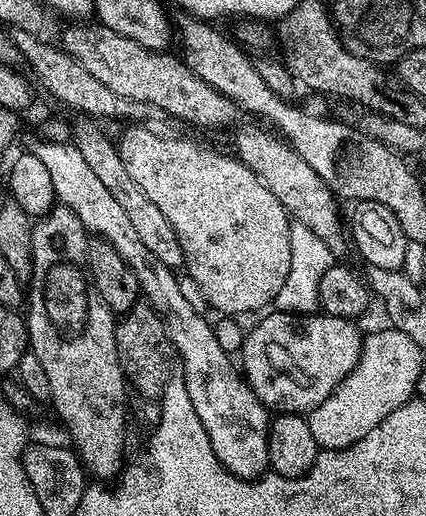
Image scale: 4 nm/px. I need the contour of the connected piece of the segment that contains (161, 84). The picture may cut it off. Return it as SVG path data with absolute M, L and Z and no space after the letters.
M70 24L62 34L61 49L75 58L84 69L92 72L100 84L132 100L156 104L171 119L191 122L194 126L230 126L240 115L239 106L228 96L216 92L204 80L200 80L191 70L182 65L181 59L170 52L159 52L112 32L97 24Z

